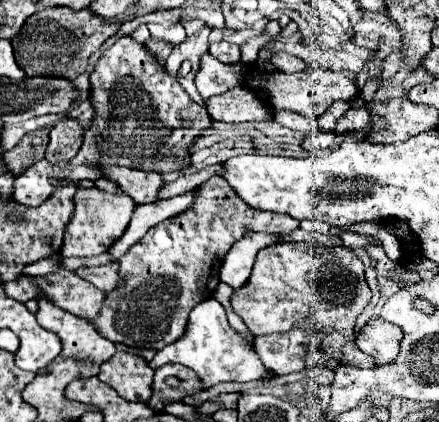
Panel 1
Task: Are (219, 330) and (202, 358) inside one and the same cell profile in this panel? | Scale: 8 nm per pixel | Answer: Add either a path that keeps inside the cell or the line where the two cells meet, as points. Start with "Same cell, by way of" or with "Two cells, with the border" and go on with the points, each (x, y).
Same cell, by way of (213, 344)

